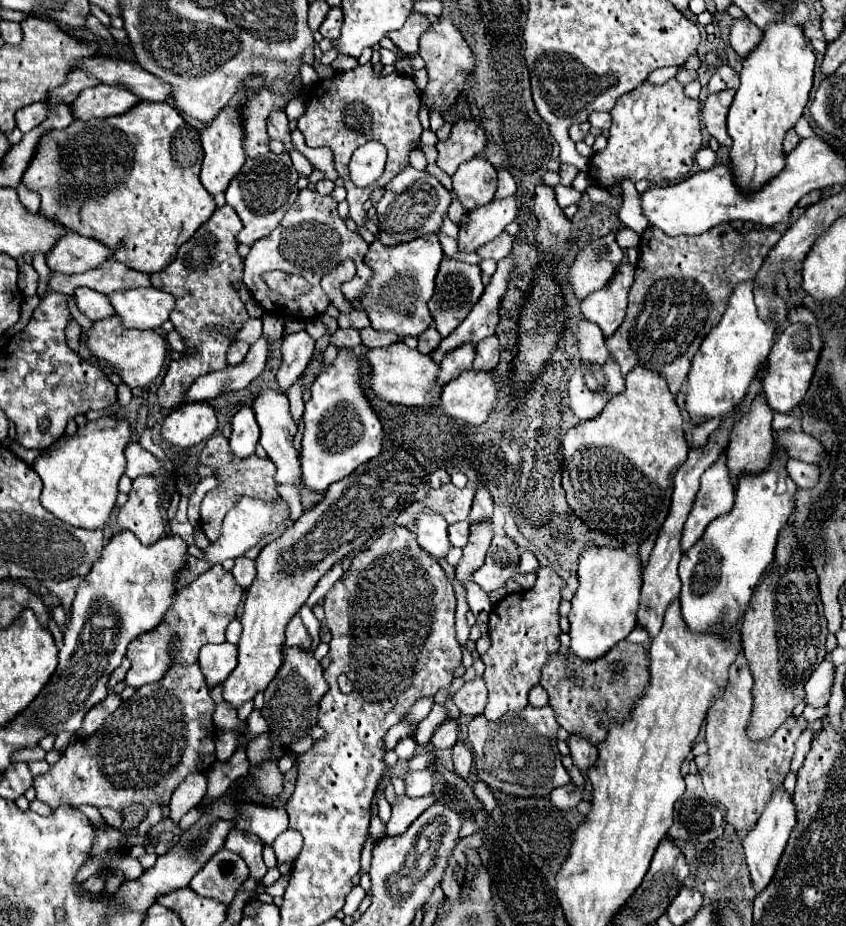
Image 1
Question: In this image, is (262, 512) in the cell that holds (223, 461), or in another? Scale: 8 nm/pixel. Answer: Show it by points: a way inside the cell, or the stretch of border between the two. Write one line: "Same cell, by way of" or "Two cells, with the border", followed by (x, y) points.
Two cells, with the border (210, 542), (215, 542), (221, 536), (224, 518), (227, 516), (230, 508), (237, 504), (239, 497), (245, 496), (266, 501), (280, 500), (280, 498)

